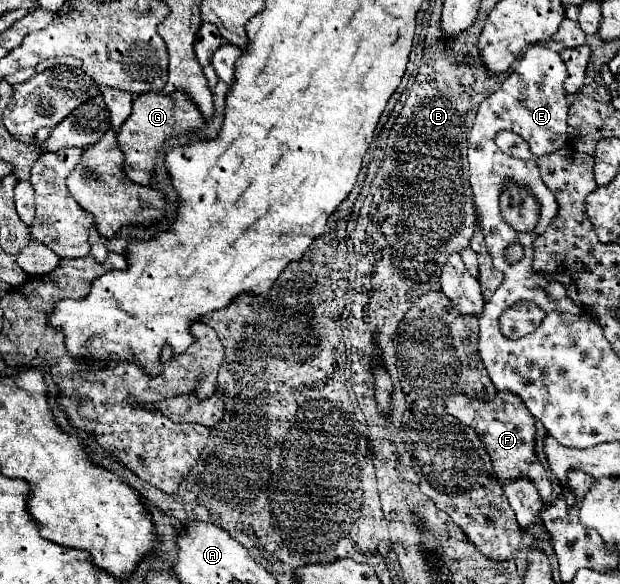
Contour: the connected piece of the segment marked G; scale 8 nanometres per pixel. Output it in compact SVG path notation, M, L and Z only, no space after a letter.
M146 92L134 98L132 114L118 130L118 148L124 154L124 172L136 184L148 184L154 174L154 160L158 148L168 140L184 132L196 132L204 126L204 118L192 98L184 92Z

